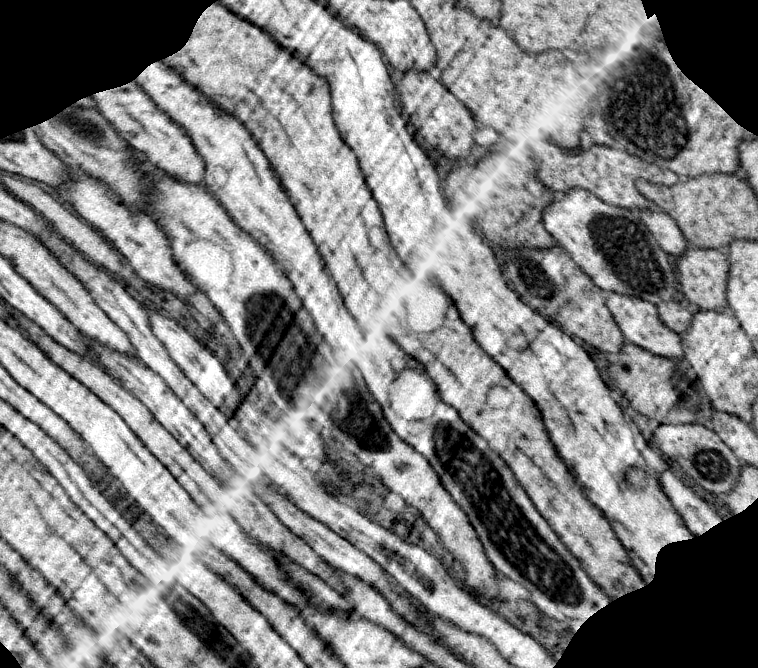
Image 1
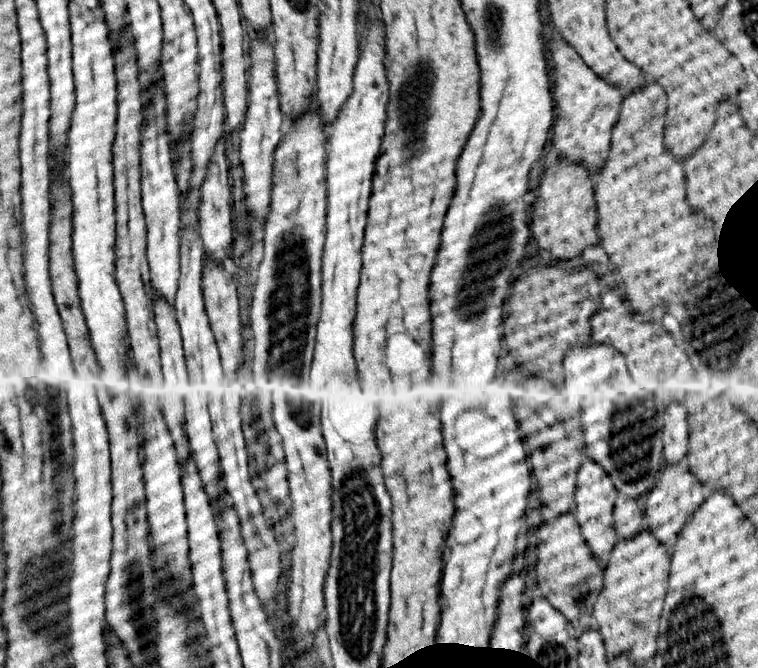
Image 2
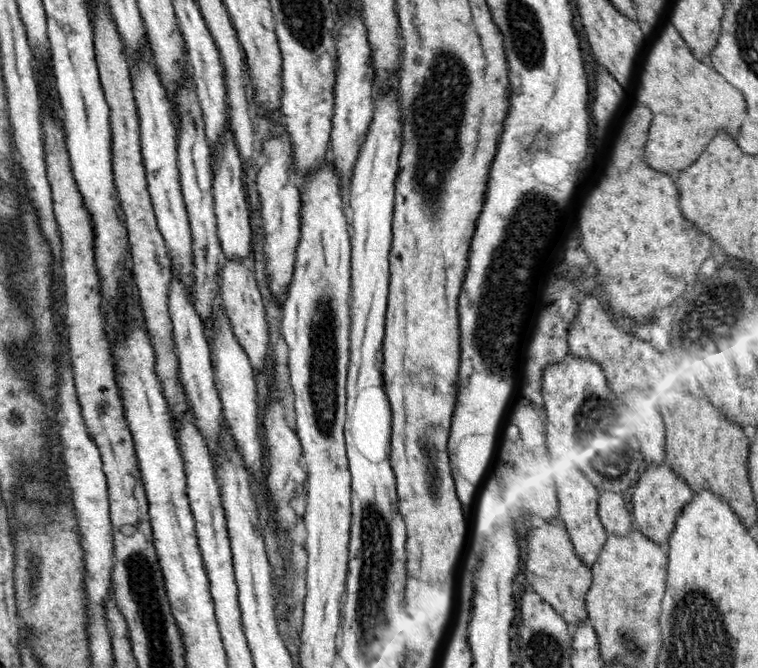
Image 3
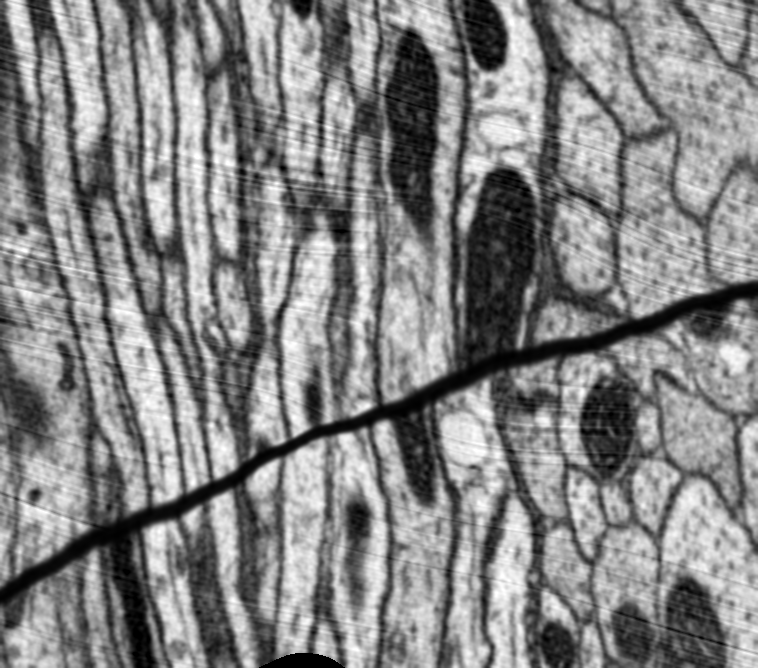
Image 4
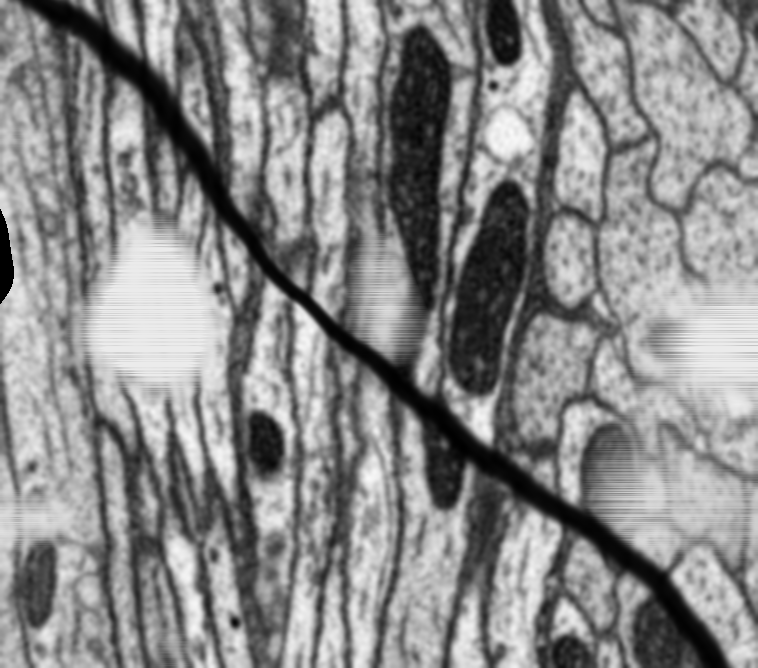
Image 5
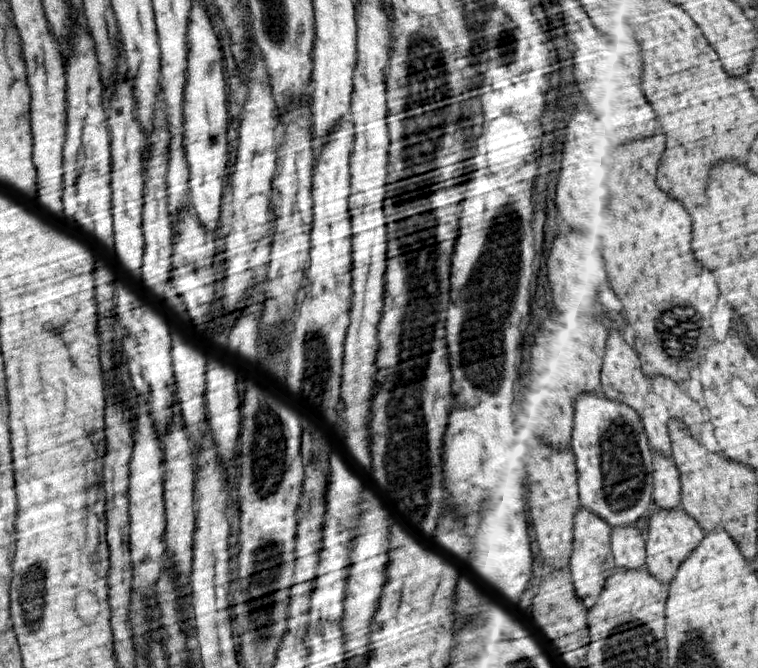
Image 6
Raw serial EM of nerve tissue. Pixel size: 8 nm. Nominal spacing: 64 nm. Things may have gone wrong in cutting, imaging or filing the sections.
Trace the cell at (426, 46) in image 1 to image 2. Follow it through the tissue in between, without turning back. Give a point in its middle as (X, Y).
(586, 108)

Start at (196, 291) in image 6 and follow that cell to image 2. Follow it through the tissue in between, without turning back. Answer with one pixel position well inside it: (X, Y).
(221, 305)

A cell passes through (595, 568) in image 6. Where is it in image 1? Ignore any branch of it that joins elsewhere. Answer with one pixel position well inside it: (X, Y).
(639, 324)

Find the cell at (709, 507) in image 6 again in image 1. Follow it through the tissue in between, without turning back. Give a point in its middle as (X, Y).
(715, 211)

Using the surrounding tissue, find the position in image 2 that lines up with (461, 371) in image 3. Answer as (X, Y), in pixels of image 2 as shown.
(438, 346)

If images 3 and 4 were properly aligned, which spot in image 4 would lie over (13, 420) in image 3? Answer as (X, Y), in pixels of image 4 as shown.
(31, 416)

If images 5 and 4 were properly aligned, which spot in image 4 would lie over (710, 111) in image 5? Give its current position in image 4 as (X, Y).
(727, 112)

